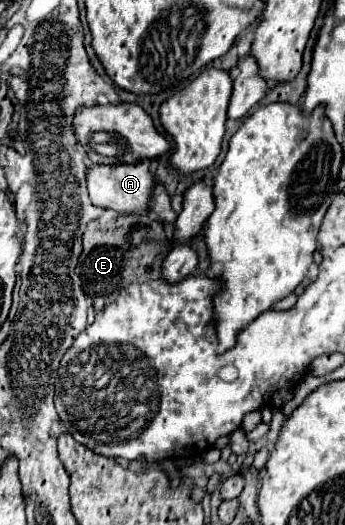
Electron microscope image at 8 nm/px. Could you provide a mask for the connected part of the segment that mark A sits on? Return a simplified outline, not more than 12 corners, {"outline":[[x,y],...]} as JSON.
{"outline":[[149,162],[91,166],[89,198],[119,214],[149,210]]}

